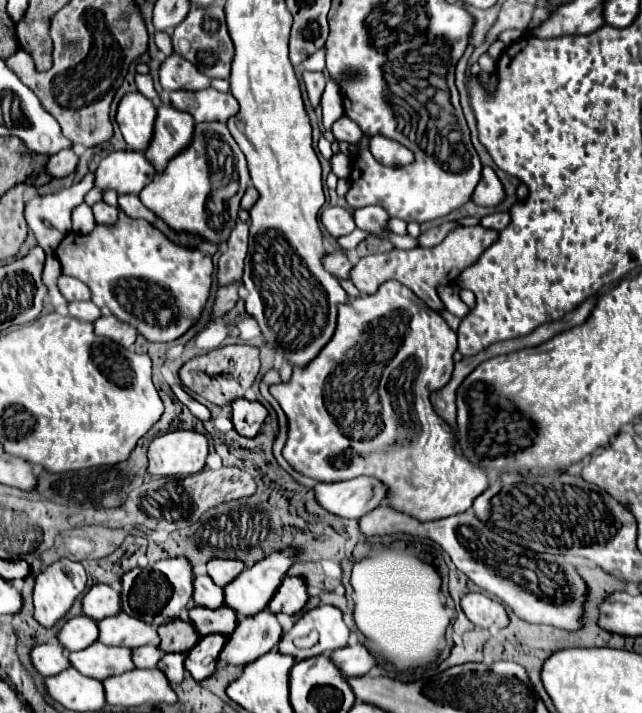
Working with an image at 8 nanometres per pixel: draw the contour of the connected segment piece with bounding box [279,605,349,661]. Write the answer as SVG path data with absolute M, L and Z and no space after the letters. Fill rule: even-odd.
M319 605L299 617L291 631L287 631L279 641L279 653L295 657L295 661L303 661L309 657L317 657L323 653L331 653L341 649L347 643L349 629L343 623L343 615L333 605ZM309 631L319 633L317 645L311 649L293 649L293 639L307 635Z

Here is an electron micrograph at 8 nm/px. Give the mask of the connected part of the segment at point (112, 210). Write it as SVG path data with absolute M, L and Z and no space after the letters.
M99 201L93 205L93 215L97 223L113 223L117 219L117 207L111 207L105 201Z

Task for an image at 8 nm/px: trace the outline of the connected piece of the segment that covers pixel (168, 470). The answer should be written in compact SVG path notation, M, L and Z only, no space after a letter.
M169 431L149 445L149 473L193 475L205 467L207 437L197 431Z

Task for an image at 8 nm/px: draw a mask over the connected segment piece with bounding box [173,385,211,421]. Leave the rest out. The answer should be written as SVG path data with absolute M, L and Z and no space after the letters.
M173 385L173 393L177 395L177 399L179 399L179 401L181 401L181 403L183 403L199 421L209 421L209 419L211 419L209 409L207 409L205 405L201 405L199 401L195 401L189 393L185 393L181 385Z

